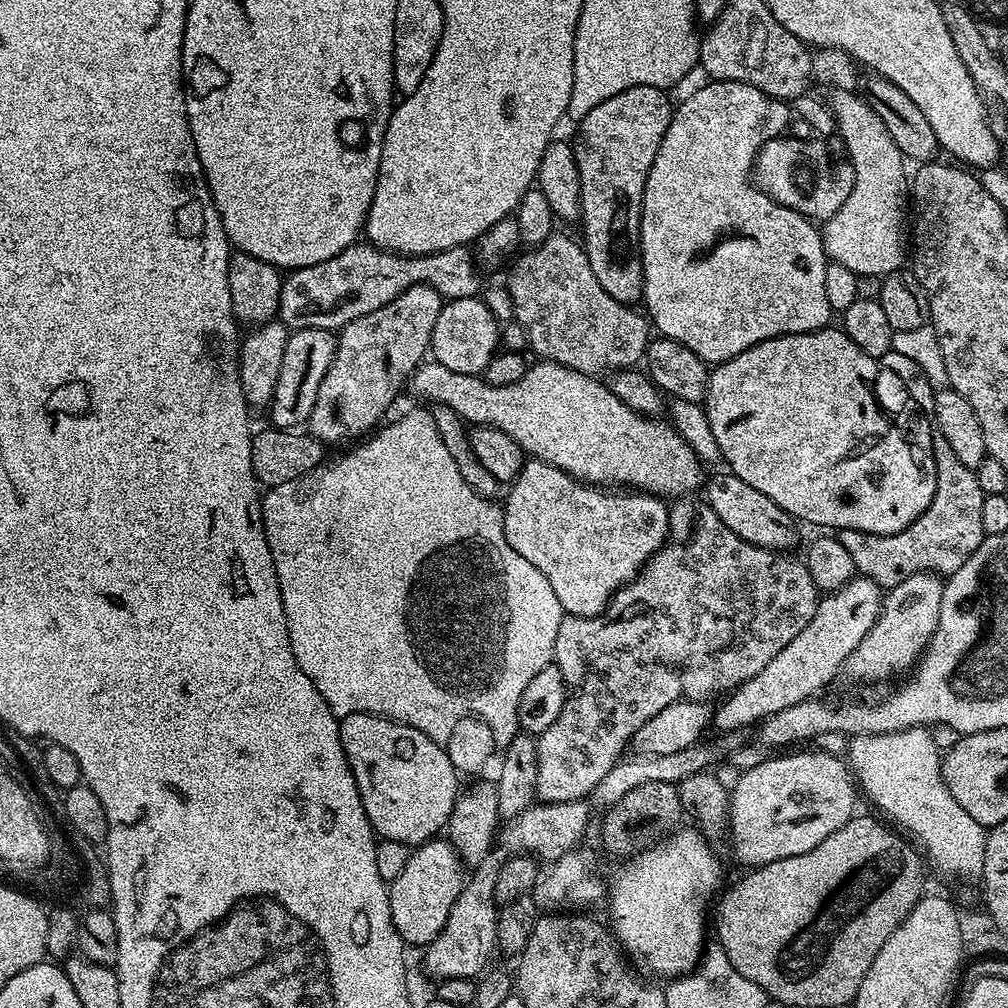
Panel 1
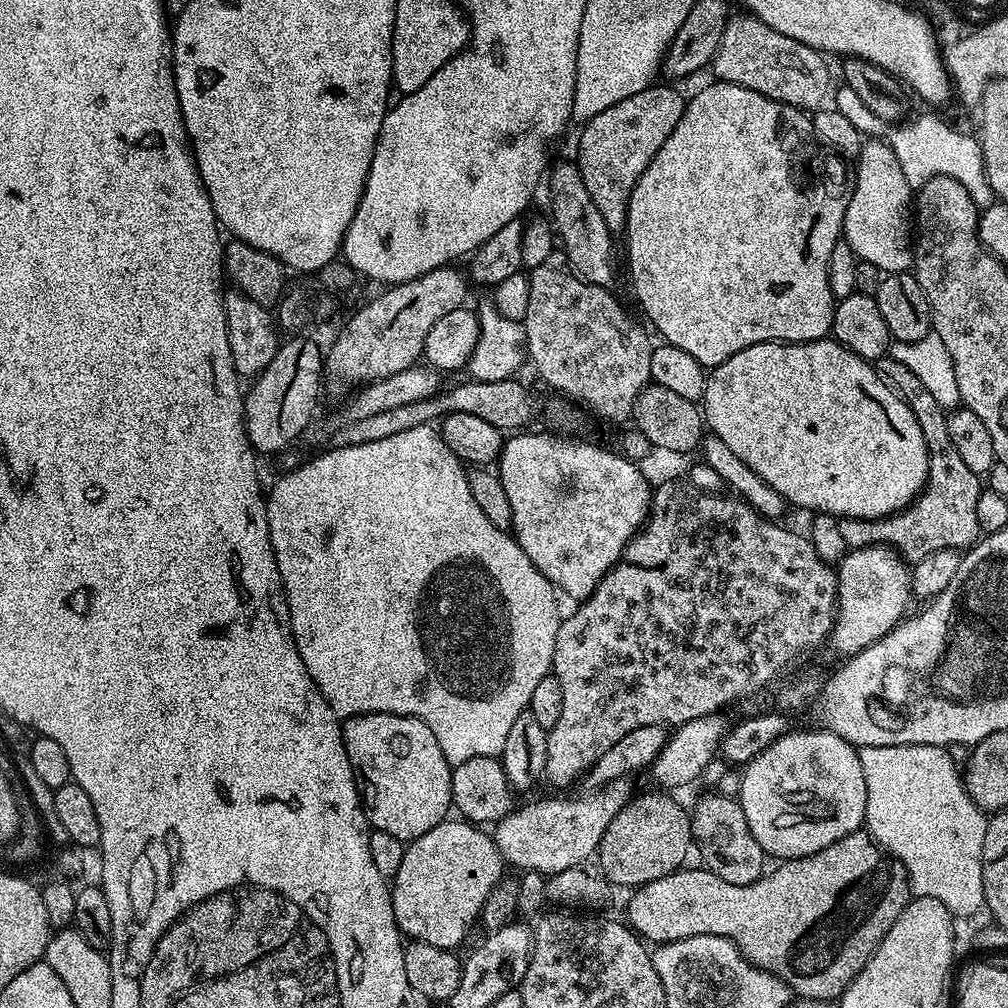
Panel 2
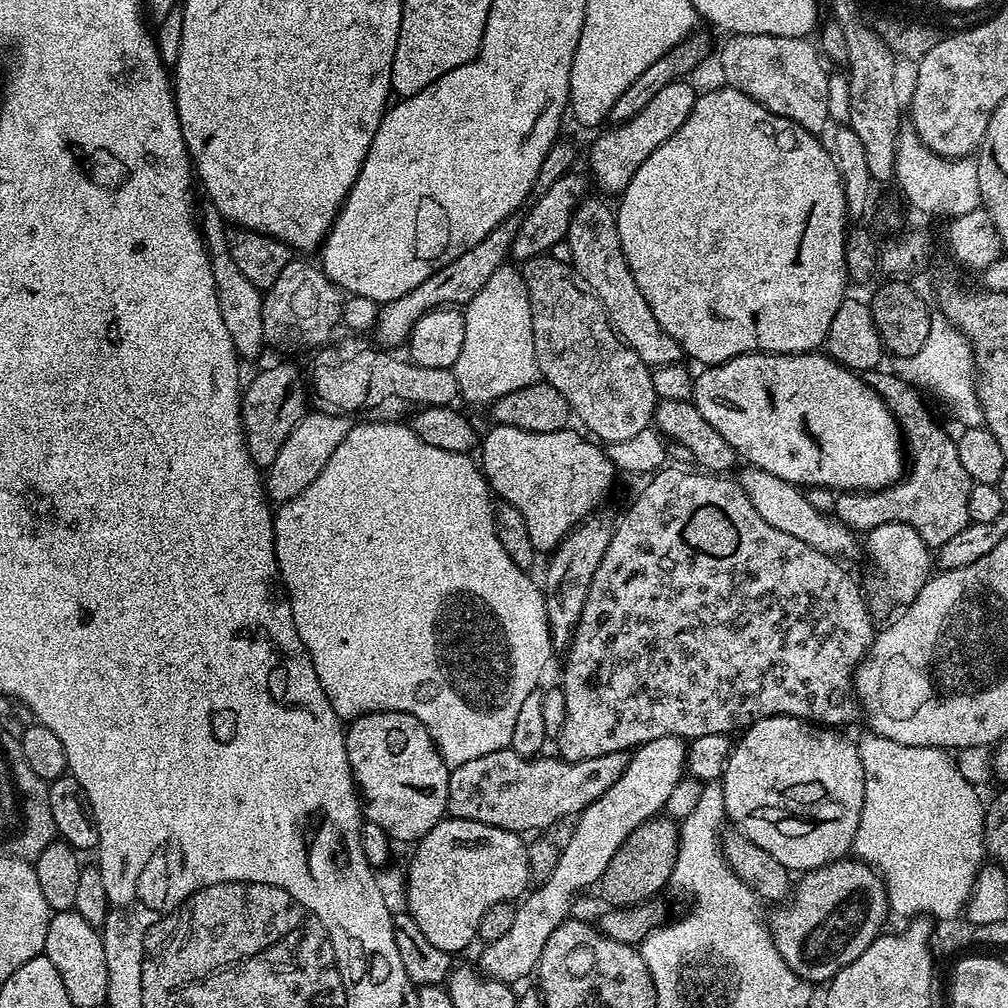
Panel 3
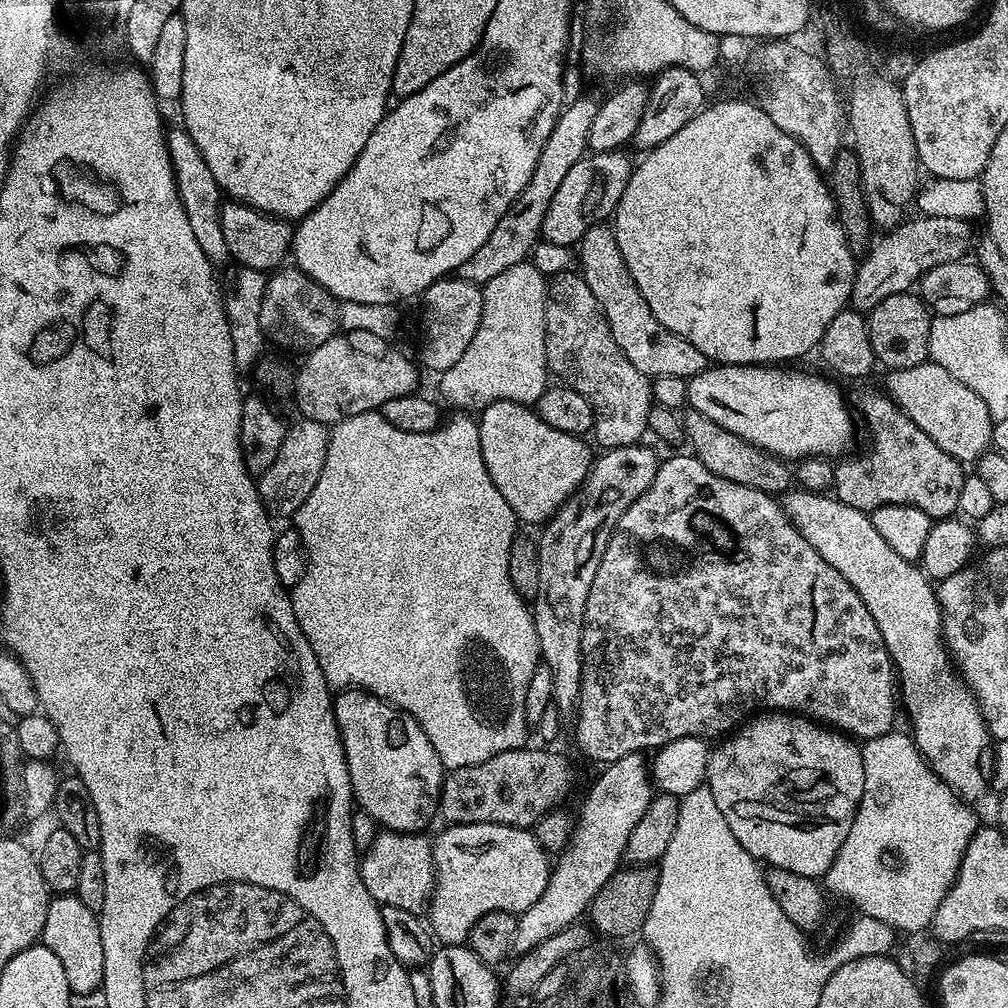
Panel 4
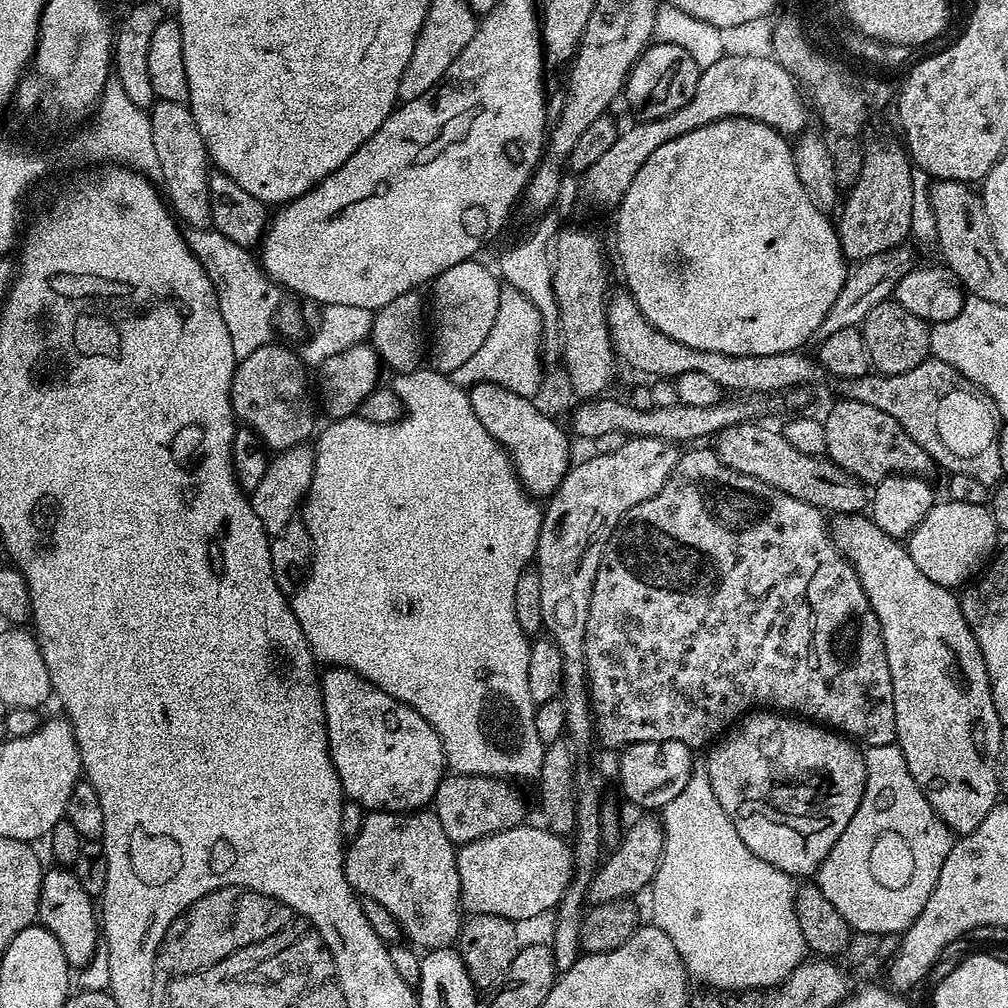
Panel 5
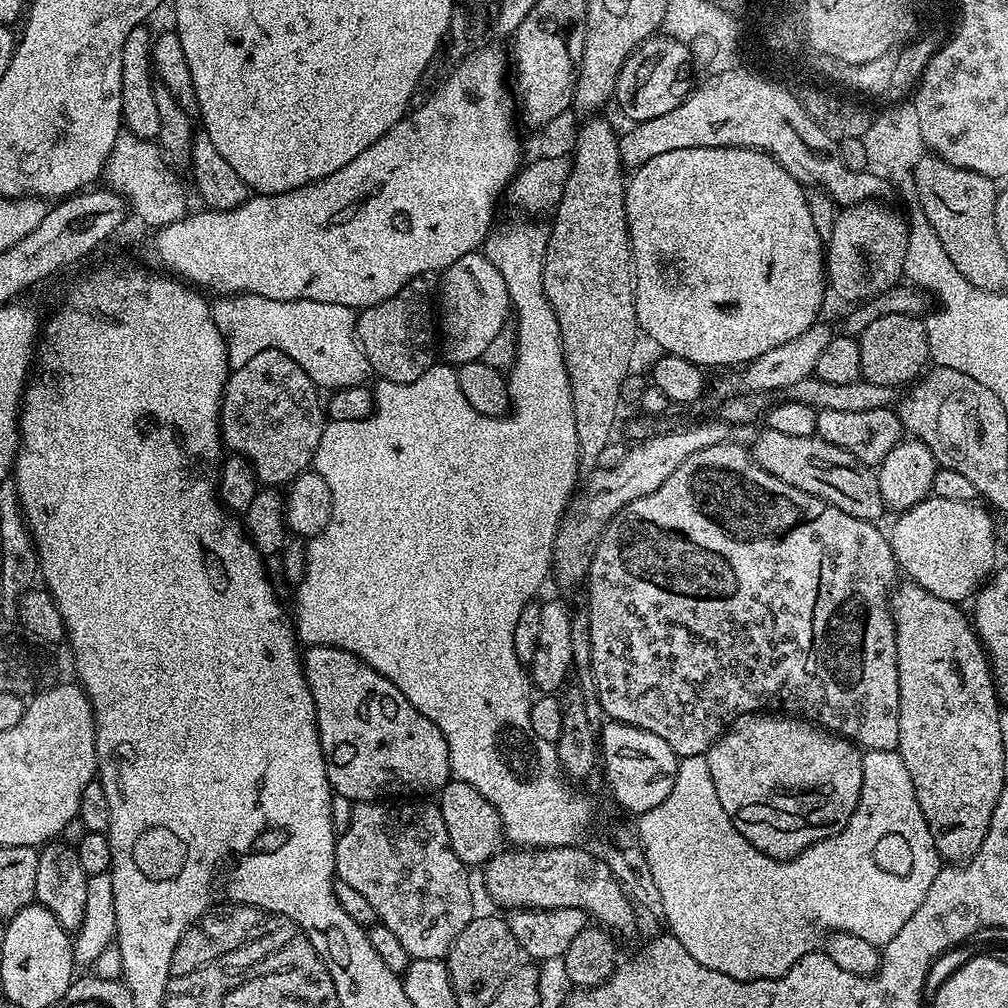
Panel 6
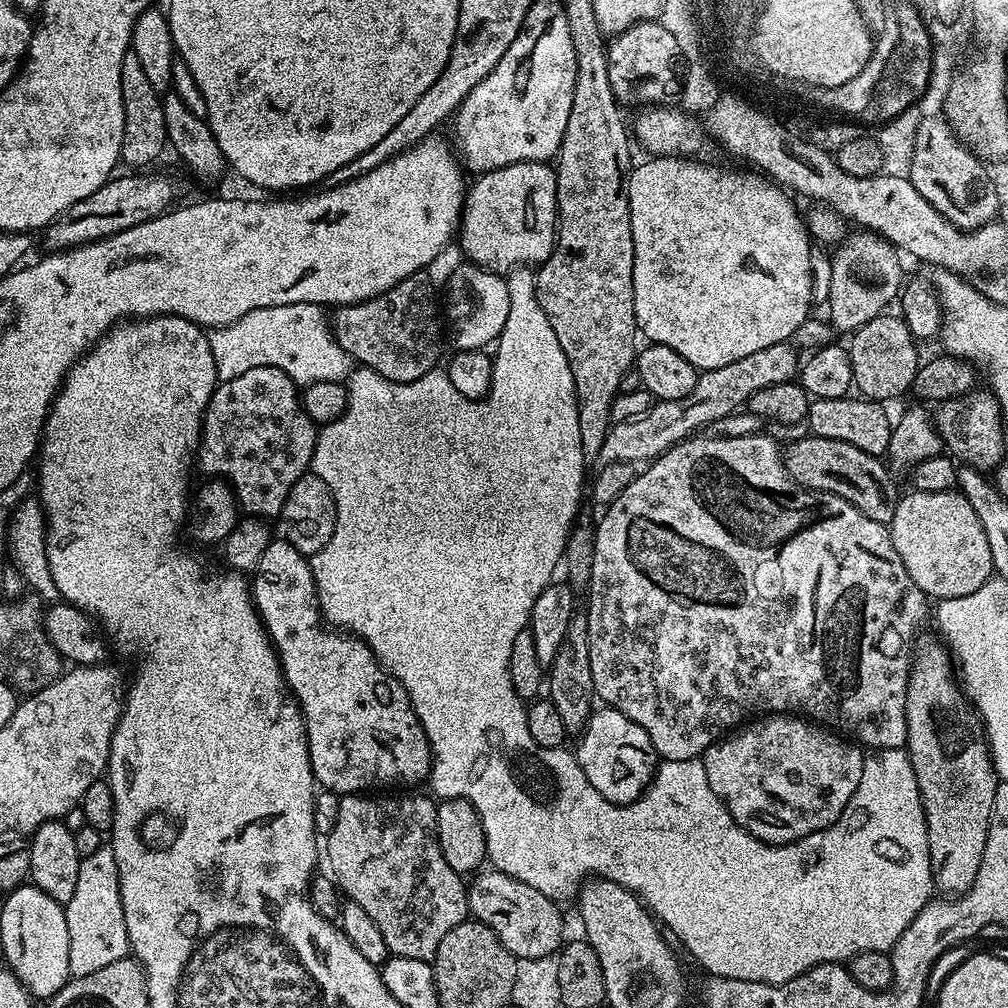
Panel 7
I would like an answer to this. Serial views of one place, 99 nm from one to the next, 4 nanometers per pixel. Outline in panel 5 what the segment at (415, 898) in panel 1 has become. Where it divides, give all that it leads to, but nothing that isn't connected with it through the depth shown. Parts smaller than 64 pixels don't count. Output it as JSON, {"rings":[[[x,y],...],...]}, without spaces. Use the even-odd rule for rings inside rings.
{"rings":[[[531,822],[459,845],[456,865],[465,913],[494,914],[517,922],[532,920],[543,912],[551,913],[564,897],[574,871],[569,841],[543,826],[535,828]]]}

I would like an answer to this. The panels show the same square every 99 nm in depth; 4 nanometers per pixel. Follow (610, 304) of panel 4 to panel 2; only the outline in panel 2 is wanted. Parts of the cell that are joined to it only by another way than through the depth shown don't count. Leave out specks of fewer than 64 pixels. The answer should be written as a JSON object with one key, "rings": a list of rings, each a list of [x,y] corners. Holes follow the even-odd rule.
{"rings":[[[579,163],[555,164],[547,173],[546,188],[548,184],[548,192],[552,195],[550,223],[558,237],[559,247],[564,247],[563,259],[577,276],[589,284],[611,289],[616,280],[616,248],[612,245],[614,233],[606,226],[606,218],[602,218],[598,206],[594,206],[594,198],[590,198],[586,191]]]}

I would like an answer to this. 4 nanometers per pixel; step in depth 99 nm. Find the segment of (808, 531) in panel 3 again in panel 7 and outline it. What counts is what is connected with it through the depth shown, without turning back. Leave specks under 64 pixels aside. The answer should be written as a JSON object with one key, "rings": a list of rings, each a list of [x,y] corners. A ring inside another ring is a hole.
{"rings":[[[943,643],[922,644],[915,653],[908,679],[906,751],[914,766],[914,778],[918,778],[918,790],[924,803],[934,888],[945,897],[955,898],[970,890],[970,886],[974,886],[974,878],[978,878],[978,866],[982,866],[982,854],[986,850],[986,838],[994,810],[998,777],[996,767],[992,765],[992,754],[981,721],[962,695],[962,688],[954,671],[953,657],[946,651]]]}

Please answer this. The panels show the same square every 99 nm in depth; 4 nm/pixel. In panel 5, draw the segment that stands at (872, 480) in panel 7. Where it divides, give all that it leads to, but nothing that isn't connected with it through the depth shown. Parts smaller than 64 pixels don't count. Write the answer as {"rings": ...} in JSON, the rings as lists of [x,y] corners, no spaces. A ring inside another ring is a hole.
{"rings":[[[760,423],[730,426],[715,437],[716,457],[727,468],[750,478],[758,478],[766,482],[766,486],[774,486],[774,490],[782,490],[790,494],[790,498],[798,498],[798,502],[806,502],[828,514],[860,514],[865,511],[870,496],[860,479],[842,470],[832,460],[806,455],[786,442],[783,431],[776,429],[775,432]]]}

